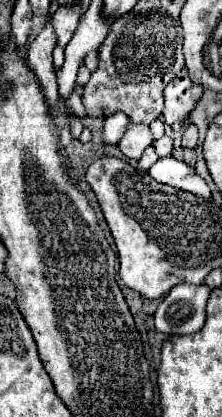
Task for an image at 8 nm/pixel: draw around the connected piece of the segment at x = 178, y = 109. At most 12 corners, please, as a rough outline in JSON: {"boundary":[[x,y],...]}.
{"boundary":[[183,69],[165,87],[163,121],[185,121],[203,95]]}

